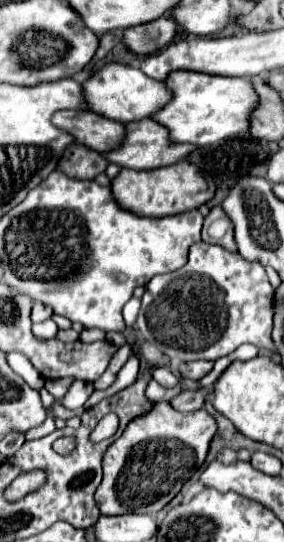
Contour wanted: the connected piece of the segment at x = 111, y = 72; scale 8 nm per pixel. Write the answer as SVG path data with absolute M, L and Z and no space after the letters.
M109 63L97 73L93 73L93 77L83 83L83 91L89 103L89 111L95 111L109 119L119 119L121 123L153 117L155 111L161 111L165 103L173 99L173 93L169 91L169 87L165 87L165 81L151 79L143 75L141 69L121 63Z

